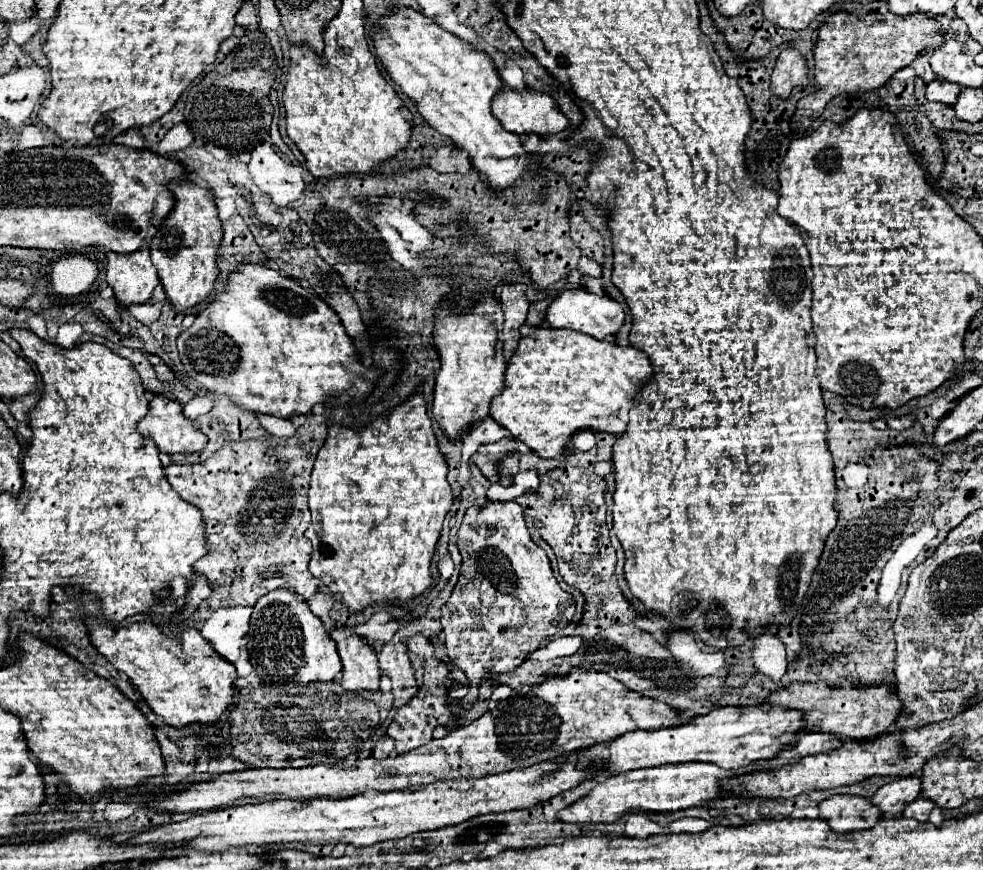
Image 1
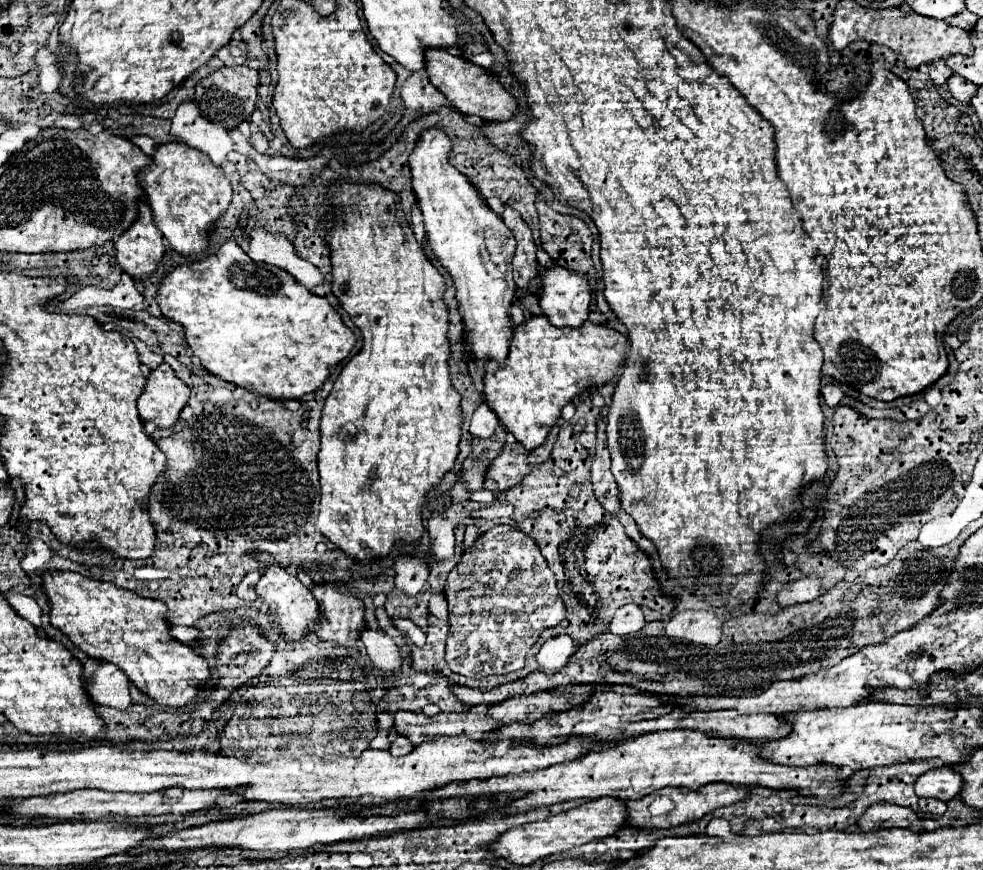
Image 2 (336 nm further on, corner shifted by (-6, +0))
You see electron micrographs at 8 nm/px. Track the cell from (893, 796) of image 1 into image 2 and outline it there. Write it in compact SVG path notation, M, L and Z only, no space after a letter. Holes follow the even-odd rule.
M952 767L932 769L920 775L914 783L914 791L918 797L934 797L942 801L954 799L962 789L962 777Z

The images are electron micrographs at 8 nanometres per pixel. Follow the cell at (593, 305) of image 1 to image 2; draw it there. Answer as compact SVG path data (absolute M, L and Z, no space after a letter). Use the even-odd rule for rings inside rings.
M552 265L546 267L546 271L542 273L542 293L540 293L540 307L544 311L544 315L548 317L548 321L556 327L574 327L578 329L580 325L586 323L588 313L590 313L590 285L586 281L584 275L580 273L572 273L568 269L562 269L560 265Z

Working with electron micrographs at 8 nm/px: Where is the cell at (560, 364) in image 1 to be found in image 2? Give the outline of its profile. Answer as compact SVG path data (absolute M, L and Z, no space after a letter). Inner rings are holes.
M544 315L532 317L514 327L506 363L486 363L486 403L518 443L526 449L536 449L546 441L550 427L560 419L560 411L566 403L588 389L600 389L612 381L626 357L626 347L628 339L606 325L586 321L580 329L560 329Z

